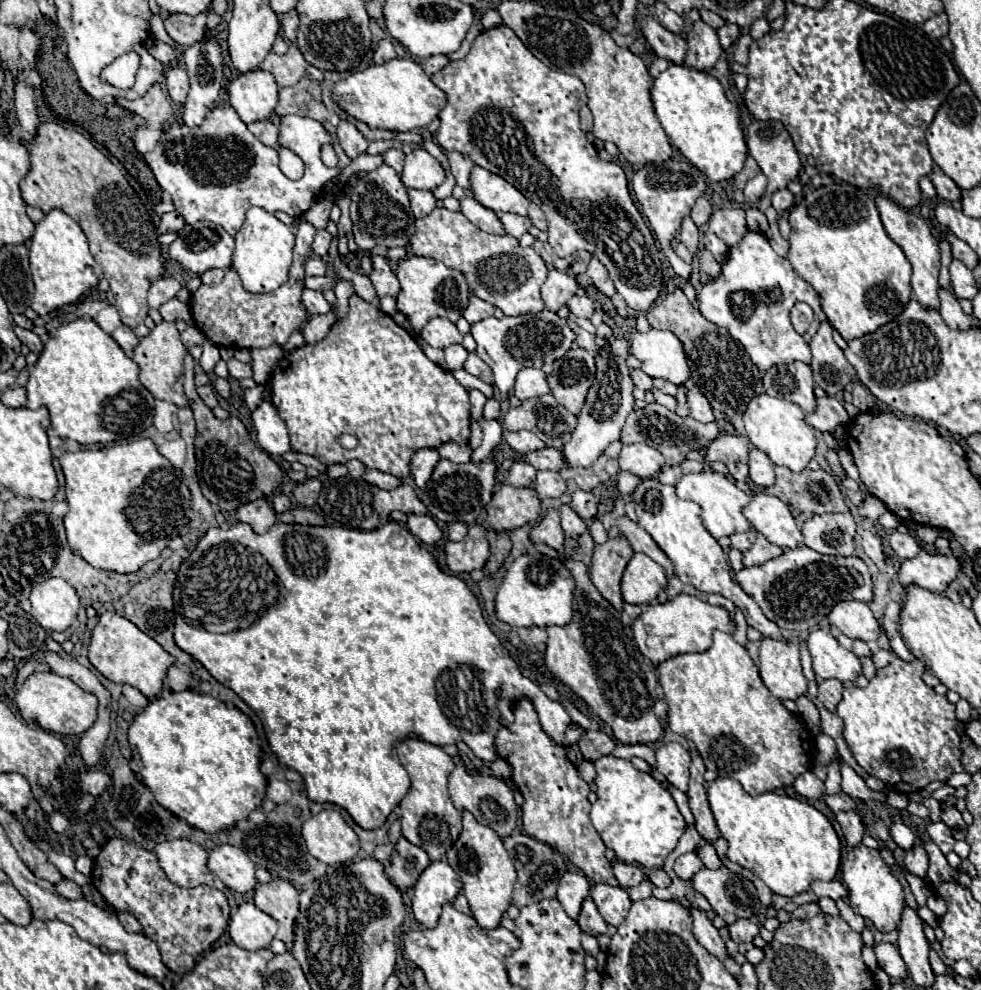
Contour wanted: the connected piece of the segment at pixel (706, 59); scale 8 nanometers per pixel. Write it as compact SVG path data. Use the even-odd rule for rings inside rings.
M697 20L693 28L687 32L687 66L697 70L709 70L715 66L719 54L723 52L717 30L707 26L703 20Z

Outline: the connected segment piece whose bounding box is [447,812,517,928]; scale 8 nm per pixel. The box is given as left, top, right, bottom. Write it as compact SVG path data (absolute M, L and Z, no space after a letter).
M463 812L463 830L459 840L447 852L447 862L463 882L463 894L469 900L477 924L481 928L497 928L501 916L511 906L511 894L517 880L515 866L503 848L501 838L491 828L479 824L471 812Z

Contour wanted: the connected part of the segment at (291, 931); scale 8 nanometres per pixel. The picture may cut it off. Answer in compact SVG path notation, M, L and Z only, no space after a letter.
M273 878L271 882L257 886L255 906L277 920L279 930L275 936L291 946L295 936L295 918L299 912L299 892L291 886L291 882Z

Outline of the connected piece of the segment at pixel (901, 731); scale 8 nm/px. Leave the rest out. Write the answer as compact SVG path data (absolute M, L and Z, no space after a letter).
M895 658L889 666L877 670L875 678L869 682L867 688L859 688L853 684L845 686L843 700L837 706L837 714L845 722L843 736L857 764L869 776L881 780L887 788L907 796L919 792L933 780L947 782L951 774L963 772L961 736L959 736L959 720L955 718L955 706L945 696L935 694L935 690L921 680L923 672L925 666L919 660L903 662Z

